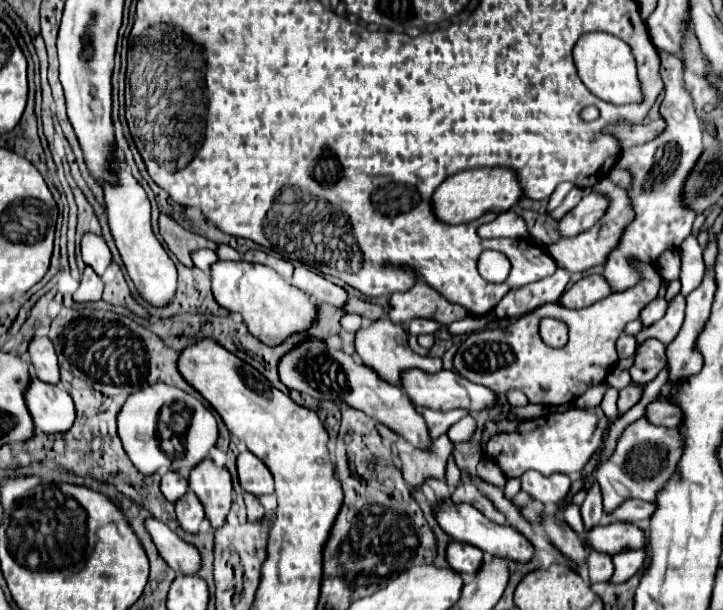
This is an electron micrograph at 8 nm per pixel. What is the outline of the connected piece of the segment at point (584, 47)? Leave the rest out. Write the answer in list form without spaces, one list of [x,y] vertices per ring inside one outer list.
[[[602,32],[584,34],[584,38],[580,38],[574,46],[574,62],[582,82],[594,96],[614,104],[630,104],[640,100],[642,94],[636,76],[636,62],[628,44],[624,44],[620,38]]]

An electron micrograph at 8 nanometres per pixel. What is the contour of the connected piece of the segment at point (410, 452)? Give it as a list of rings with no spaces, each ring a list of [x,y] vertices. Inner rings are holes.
[[[446,434],[432,442],[430,450],[416,450],[402,438],[398,440],[398,452],[402,462],[402,476],[410,486],[422,486],[428,476],[444,478],[446,462],[454,452],[454,444]]]

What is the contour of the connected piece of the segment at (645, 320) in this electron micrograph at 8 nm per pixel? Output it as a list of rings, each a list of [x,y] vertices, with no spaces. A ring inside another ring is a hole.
[[[656,296],[652,302],[648,302],[648,306],[644,306],[644,310],[640,312],[640,320],[644,326],[650,326],[652,322],[660,320],[664,314],[666,314],[666,306],[668,302],[660,296]]]

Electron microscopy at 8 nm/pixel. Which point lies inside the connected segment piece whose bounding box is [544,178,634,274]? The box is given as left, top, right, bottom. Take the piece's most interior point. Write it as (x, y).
(589, 249)

